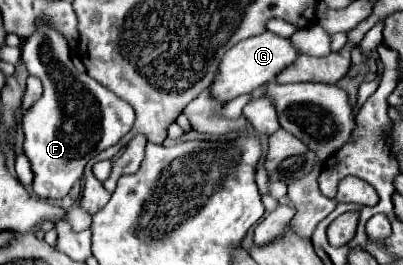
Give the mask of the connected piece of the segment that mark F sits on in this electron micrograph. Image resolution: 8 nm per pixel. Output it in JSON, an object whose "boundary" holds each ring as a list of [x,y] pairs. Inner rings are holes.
{"boundary":[[[40,28],[24,40],[22,62],[44,84],[42,98],[22,118],[24,154],[34,172],[32,190],[38,198],[64,198],[74,182],[82,178],[86,162],[130,132],[134,110],[86,72],[80,74],[74,68],[68,42],[54,28]]]}

